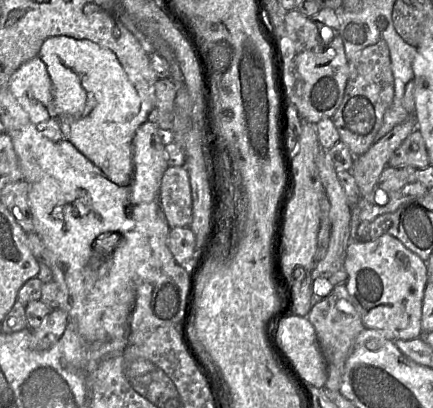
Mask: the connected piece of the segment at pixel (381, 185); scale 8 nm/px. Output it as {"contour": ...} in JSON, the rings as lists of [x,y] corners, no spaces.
{"contour":[[[386,166],[380,174],[372,191],[363,197],[365,202],[384,205],[389,194],[409,183],[416,182],[416,168],[413,166]]]}

